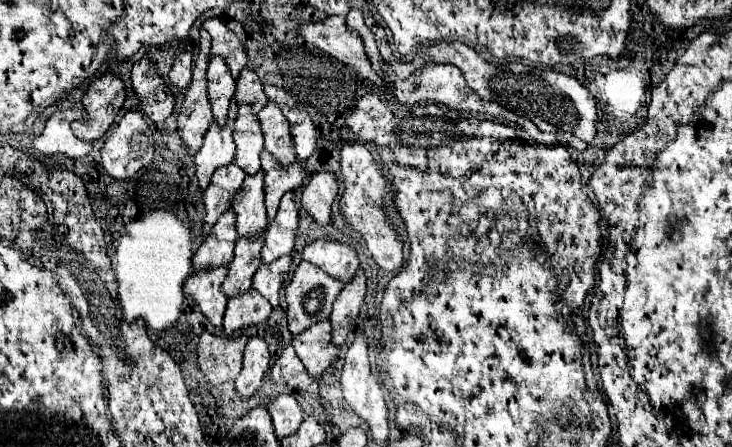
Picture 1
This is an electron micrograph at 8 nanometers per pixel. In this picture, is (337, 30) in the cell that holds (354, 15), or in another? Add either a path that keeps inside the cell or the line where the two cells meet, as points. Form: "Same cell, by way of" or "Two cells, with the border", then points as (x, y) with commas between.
Two cells, with the border (348, 25), (350, 29), (360, 32), (366, 53), (370, 56), (370, 61), (372, 61), (373, 69), (392, 89)

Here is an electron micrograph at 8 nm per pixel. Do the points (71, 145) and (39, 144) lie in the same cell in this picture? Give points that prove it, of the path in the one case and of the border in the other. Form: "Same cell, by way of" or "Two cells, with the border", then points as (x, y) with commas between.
Same cell, by way of (55, 141)

